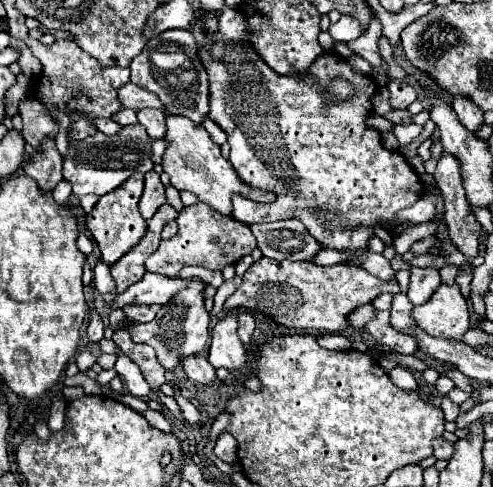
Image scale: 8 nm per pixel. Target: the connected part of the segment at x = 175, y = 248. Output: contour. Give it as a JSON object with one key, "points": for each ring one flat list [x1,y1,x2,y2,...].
{"points":[[197,202,185,208,177,216,177,224,179,224,179,232,169,240,161,240,161,246,149,256,149,260,145,260,147,272,177,276,181,268,193,264,209,266,211,270,223,270,227,264,235,264,239,258,251,254,257,248,257,240,247,224,221,216,217,210,209,208,209,204]]}

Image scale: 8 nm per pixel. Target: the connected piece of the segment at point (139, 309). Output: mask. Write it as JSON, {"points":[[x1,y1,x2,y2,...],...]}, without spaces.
{"points":[[153,304,148,306,127,306,123,312,125,312,125,316,127,318,131,318,133,322,138,323,148,323,155,318,155,314,157,314,157,310,161,309,161,305]]}

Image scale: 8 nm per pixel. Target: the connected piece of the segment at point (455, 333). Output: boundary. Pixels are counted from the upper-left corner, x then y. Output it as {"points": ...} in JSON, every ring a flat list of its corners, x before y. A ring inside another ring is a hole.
{"points":[[443,284,433,296,411,310,415,324,431,336,461,340,469,328,469,306,457,284]]}

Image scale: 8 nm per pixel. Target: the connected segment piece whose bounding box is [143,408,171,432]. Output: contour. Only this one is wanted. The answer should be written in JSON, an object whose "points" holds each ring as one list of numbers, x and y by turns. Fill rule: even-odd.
{"points":[[147,408,143,416,145,416,145,420,147,420,153,428,157,428,157,430,161,430,161,432,171,432,171,424,165,420,165,416,163,416,161,412]]}

